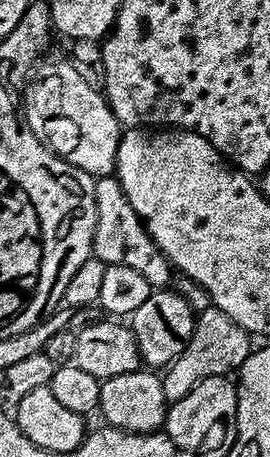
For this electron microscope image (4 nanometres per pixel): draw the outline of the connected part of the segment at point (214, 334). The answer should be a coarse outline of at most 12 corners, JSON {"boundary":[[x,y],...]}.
{"boundary":[[206,306],[164,373],[166,397],[236,369],[250,333]]}

